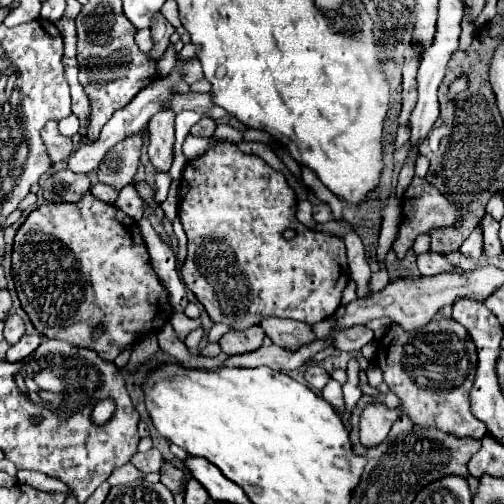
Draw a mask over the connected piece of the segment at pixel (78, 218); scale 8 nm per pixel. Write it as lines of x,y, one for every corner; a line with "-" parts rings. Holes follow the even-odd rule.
90,191
86,193
84,199
76,203
44,203
26,217
26,221
20,225
14,237
12,279
22,309
28,313
32,325
44,337
56,339
56,335
60,335
68,327
68,331
64,331
62,335
62,341
68,341
74,347
94,349
102,359
114,361
126,345
136,343
138,335
154,333
170,319
172,307
168,303
168,293
150,265
148,249
142,241
136,221
134,221
134,241
132,241
132,221
134,219
130,219
118,207
96,199
-
100,323
104,325
104,335
96,343
92,343
92,329

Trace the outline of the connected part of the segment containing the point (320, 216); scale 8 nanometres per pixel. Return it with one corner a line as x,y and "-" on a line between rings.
316,203
316,205
314,205
314,219
316,219
318,223
330,221
330,219
332,219
332,209
330,209
330,205
326,205
326,203

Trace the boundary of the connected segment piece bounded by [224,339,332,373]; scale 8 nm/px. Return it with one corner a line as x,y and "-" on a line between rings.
316,339
316,343
308,343
308,347
300,347
300,351
284,351
284,347
276,347
272,343
270,347
260,347
252,353
234,355
224,363
224,367
260,367
260,365
266,365
270,369
290,373
292,369
302,367
318,351
322,351
330,345
332,345
332,339

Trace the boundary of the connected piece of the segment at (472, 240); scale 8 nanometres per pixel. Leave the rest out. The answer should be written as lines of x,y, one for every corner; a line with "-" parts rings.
476,229
474,233
470,233
470,237
468,237
468,239
462,243
460,253
462,253
464,257
470,257
470,259
478,261
478,257
482,255
482,239
480,239
478,229

